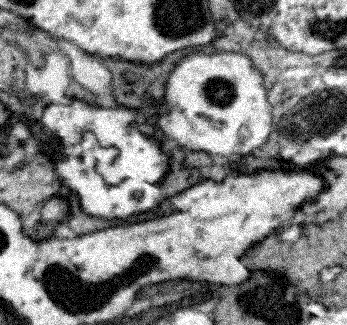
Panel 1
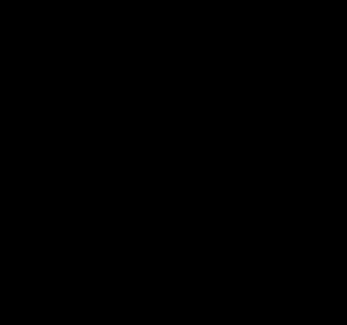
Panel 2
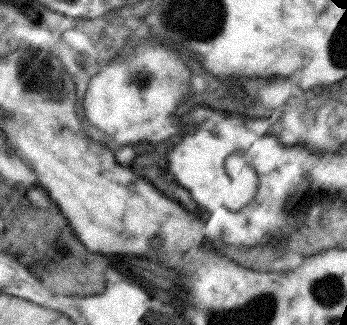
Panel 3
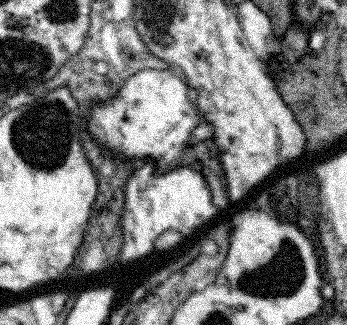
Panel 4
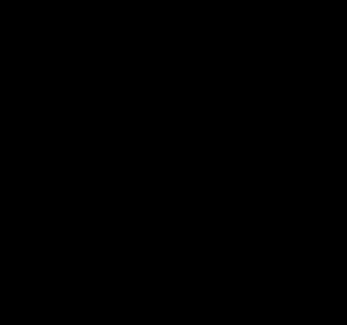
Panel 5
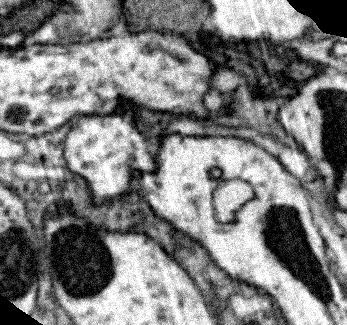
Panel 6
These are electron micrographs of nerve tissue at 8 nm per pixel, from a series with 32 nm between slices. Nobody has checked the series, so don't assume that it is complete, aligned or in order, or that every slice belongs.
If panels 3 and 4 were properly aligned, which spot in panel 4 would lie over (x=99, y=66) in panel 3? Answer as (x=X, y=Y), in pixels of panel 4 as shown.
(x=127, y=71)

